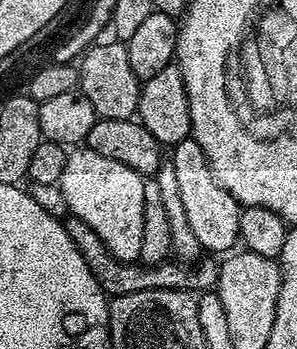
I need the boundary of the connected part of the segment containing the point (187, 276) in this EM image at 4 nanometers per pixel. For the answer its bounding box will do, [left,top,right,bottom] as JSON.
[63,216,219,298]

